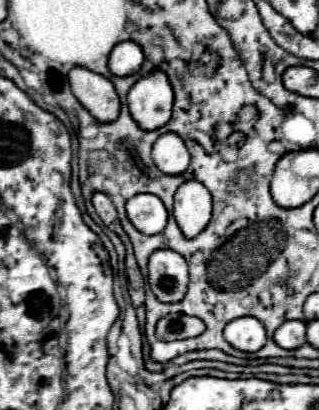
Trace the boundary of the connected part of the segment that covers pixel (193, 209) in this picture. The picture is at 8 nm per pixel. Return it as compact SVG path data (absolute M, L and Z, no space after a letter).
M186 180L174 196L174 218L186 238L198 236L212 216L212 194L198 180Z

